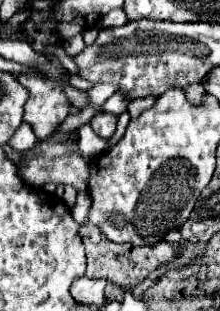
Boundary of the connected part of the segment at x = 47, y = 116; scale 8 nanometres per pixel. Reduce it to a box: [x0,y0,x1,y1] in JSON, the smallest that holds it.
[18,59,68,139]

